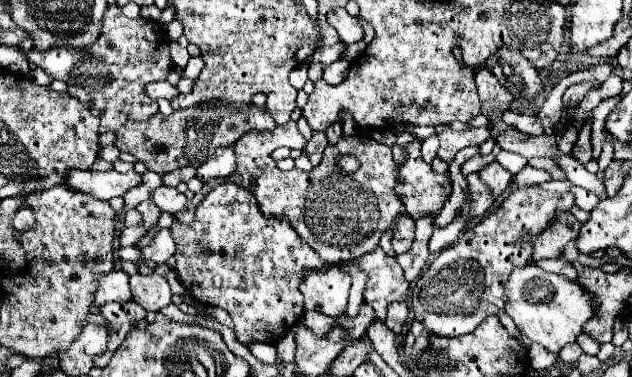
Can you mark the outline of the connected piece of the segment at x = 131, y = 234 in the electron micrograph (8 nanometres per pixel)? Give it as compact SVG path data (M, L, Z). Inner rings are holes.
M141 227L121 229L121 235L119 235L119 245L121 245L121 247L125 247L125 245L135 245L141 237L143 237L143 229L141 229Z

